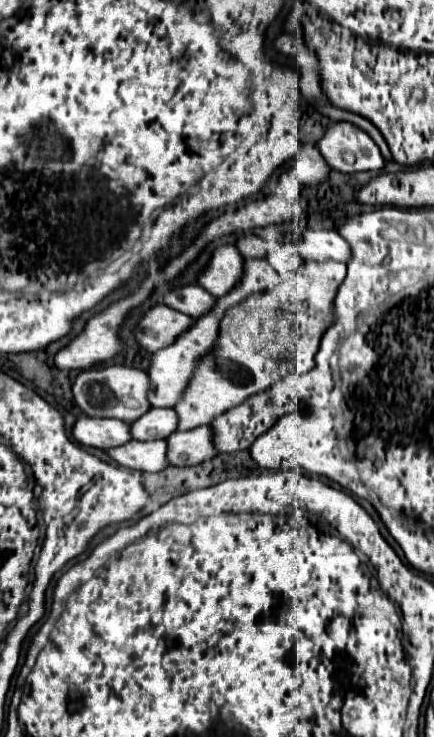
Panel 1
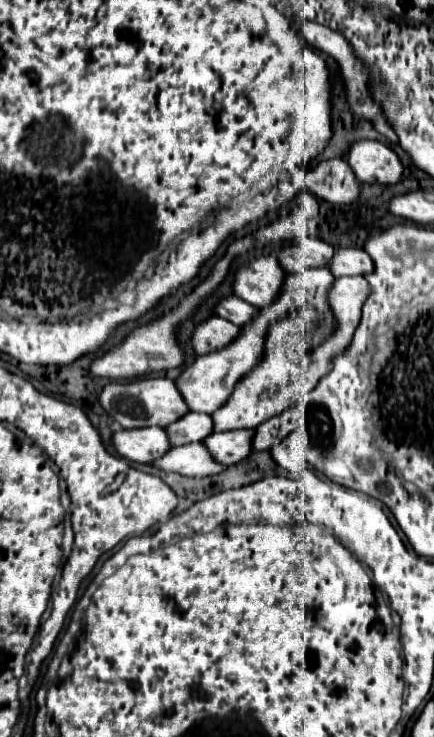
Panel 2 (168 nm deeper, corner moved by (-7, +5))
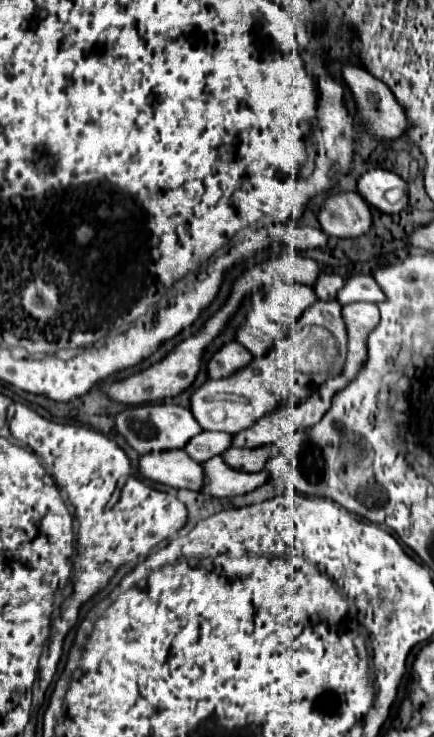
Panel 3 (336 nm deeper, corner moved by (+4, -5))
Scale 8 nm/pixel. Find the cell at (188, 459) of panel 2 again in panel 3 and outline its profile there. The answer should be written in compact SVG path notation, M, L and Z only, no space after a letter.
M215 456L203 462L203 468L207 474L207 486L203 492L209 496L221 496L221 498L231 498L231 496L251 492L253 488L259 488L261 484L265 484L265 480L271 478L269 472L247 474L247 472L229 468L221 456Z

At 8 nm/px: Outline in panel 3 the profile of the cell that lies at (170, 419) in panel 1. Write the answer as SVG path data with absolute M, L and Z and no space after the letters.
M201 432L199 436L195 436L187 446L185 452L197 460L197 462L205 462L213 456L221 456L225 450L229 450L233 444L233 436L225 434L225 432Z

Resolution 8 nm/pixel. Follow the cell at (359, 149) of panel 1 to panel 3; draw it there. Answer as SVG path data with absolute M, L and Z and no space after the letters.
M375 168L359 178L359 194L383 214L399 214L408 206L407 184L393 172Z

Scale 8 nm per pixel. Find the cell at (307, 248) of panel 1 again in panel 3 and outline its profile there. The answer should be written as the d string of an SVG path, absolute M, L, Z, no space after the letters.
M351 276L345 280L345 288L337 296L339 304L351 304L351 302L373 302L379 304L385 300L385 294L375 284L373 276Z

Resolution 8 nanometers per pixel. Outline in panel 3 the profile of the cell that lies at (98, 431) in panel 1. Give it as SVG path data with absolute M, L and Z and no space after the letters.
M185 450L151 452L141 456L141 474L153 482L167 484L173 488L187 488L201 492L207 484L205 470Z

